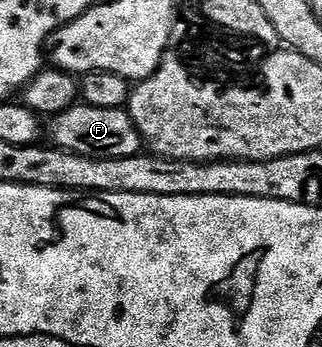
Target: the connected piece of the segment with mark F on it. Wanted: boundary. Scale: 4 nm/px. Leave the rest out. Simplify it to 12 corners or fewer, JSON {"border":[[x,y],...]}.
{"border":[[78,104],[47,126],[52,145],[88,158],[142,153],[128,109]]}

